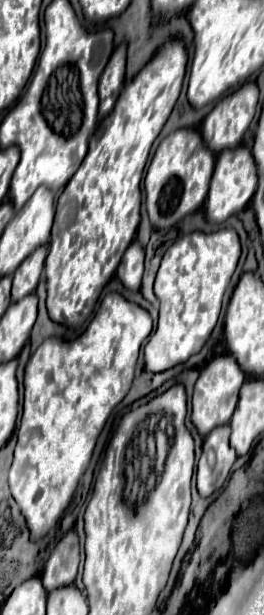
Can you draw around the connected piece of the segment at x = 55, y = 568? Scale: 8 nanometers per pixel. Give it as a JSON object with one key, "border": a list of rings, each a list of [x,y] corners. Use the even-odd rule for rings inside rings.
{"border":[[[69,531],[53,549],[41,581],[47,591],[71,585],[77,575],[77,565],[79,565],[79,539],[75,531]]]}

